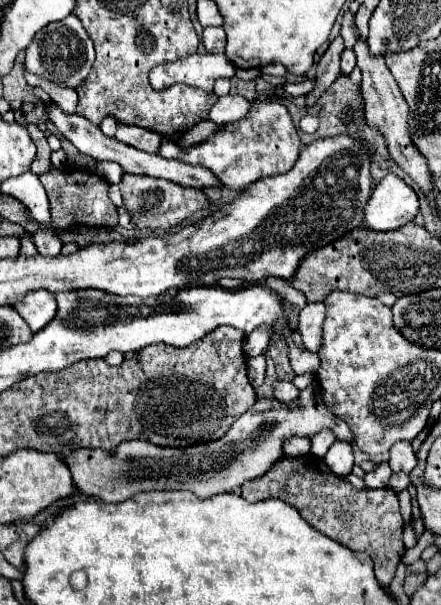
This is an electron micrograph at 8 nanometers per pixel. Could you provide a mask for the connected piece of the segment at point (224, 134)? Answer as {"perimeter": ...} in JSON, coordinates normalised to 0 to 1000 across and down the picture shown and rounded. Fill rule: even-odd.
{"perimeter":[[[578,167],[569,170],[565,187],[546,200],[501,207],[483,226],[474,226],[451,240],[438,240],[429,246],[406,246],[401,236],[370,230],[361,243],[361,256],[374,263],[406,263],[415,269],[456,273],[474,279],[506,309],[556,312],[592,293],[655,283],[678,263],[683,243],[687,236],[673,223],[673,213],[646,174],[637,174],[633,167]],[[574,183],[587,183],[587,187],[574,187]]]}

